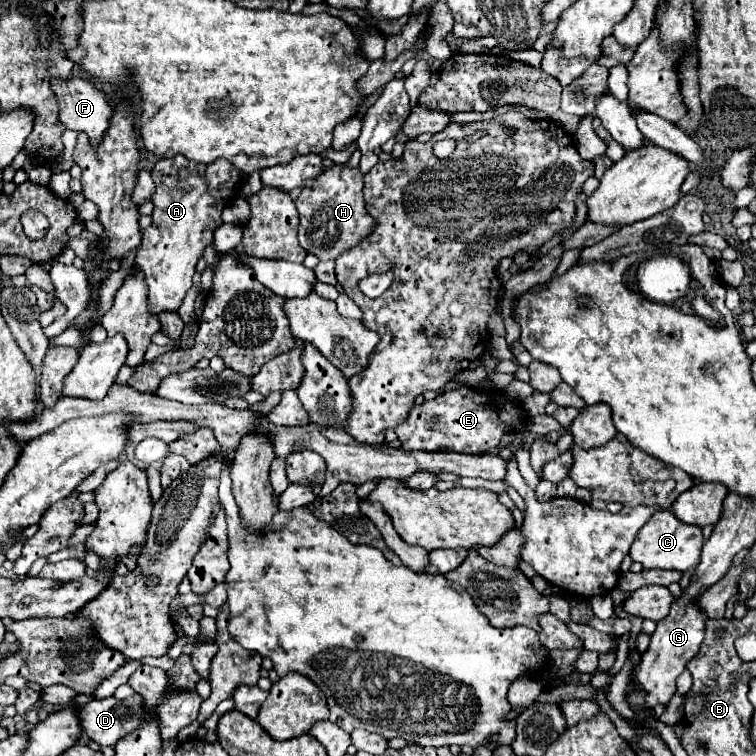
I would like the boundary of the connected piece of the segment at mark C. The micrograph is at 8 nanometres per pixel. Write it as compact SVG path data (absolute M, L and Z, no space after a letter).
M672 510L656 512L636 534L636 540L630 548L630 556L634 562L644 564L644 568L668 568L678 572L688 572L698 564L698 554L702 548L704 536L700 526L690 526L680 522Z

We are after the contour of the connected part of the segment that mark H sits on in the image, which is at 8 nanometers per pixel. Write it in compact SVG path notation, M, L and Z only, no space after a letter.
M334 164L316 178L314 186L304 188L304 194L300 192L296 200L296 208L300 212L298 240L306 252L316 254L320 260L334 260L338 254L356 246L374 228L374 220L364 208L362 186L364 182L358 168Z

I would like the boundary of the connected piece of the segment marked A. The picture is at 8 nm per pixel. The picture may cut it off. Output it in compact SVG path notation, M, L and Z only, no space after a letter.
M184 156L158 160L152 168L156 192L152 194L152 226L144 230L142 244L136 254L134 270L144 274L148 284L148 308L154 316L160 312L176 312L192 286L196 262L202 250L212 242L214 230L222 224L222 208L236 194L242 174L226 160L198 164Z

